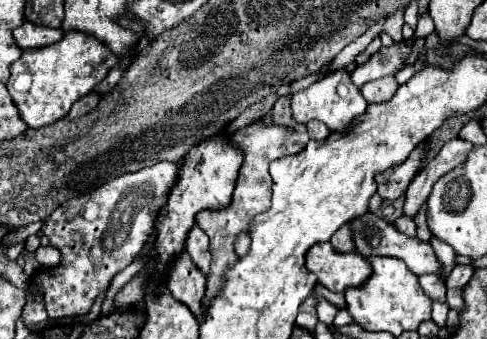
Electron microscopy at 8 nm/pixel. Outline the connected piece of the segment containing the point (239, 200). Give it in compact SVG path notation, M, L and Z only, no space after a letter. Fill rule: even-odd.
M285 96L285 98L279 98L273 106L273 124L271 126L267 126L263 122L249 124L245 128L239 128L231 136L231 140L235 140L235 148L241 148L243 154L245 154L245 160L243 160L239 176L237 176L235 192L231 196L233 200L227 208L221 208L219 212L203 210L203 212L199 212L199 216L195 216L195 222L199 224L199 228L209 236L209 252L211 252L211 268L209 268L209 274L207 274L207 296L203 300L203 312L209 308L209 302L219 294L221 284L223 284L225 268L237 262L237 254L233 250L233 242L235 242L237 234L247 232L253 216L261 214L261 212L267 212L267 208L269 208L271 180L267 178L267 166L277 158L301 152L309 142L309 134L307 134L307 128L303 124L297 124L293 120L291 106L289 106L289 96ZM285 126L291 126L293 132L287 132Z

